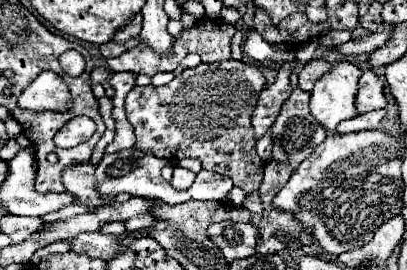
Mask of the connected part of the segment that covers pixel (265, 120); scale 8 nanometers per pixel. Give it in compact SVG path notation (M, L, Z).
M292 62L286 64L282 68L282 72L278 72L276 76L276 82L268 88L264 88L260 92L260 98L258 98L258 106L256 110L252 112L252 128L254 128L254 138L262 138L262 134L268 132L268 128L274 124L274 120L278 118L278 112L284 104L284 100L288 98L290 94L290 72L292 72Z

